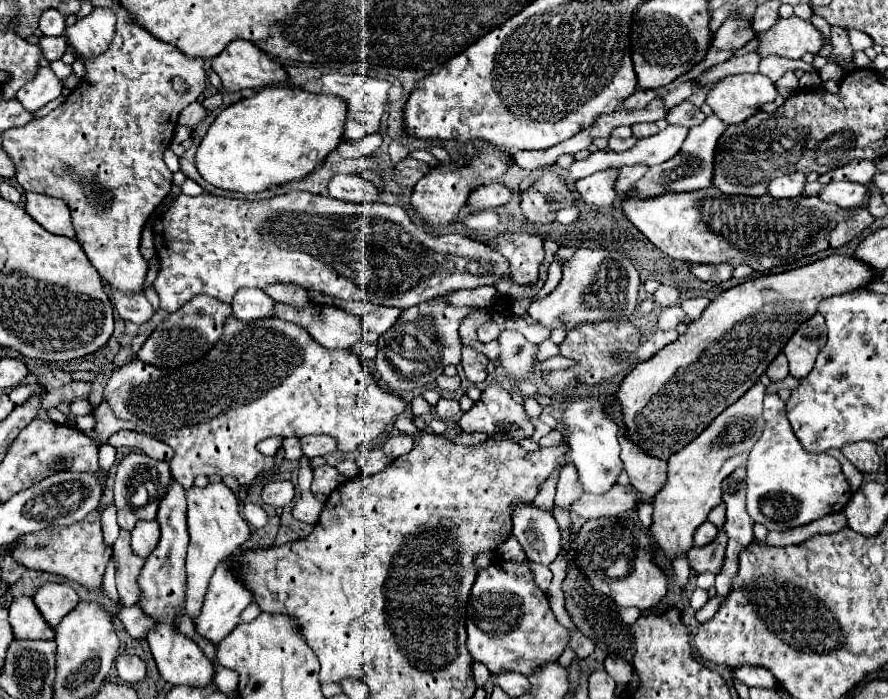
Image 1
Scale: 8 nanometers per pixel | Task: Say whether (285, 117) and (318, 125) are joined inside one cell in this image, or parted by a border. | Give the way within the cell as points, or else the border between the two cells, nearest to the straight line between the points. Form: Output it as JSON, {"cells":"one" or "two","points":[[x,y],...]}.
{"cells":"one","points":[[302,126]]}

